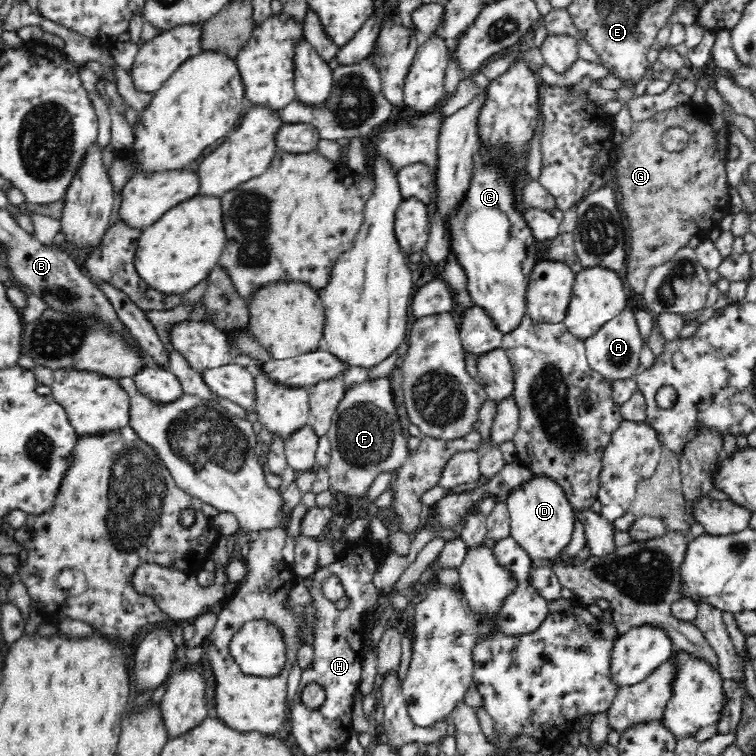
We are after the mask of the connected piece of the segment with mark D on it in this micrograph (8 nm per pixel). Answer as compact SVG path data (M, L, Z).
M532 475L530 480L512 488L507 496L505 504L510 514L510 536L531 554L533 562L544 562L562 555L570 544L575 521L563 486L548 476Z

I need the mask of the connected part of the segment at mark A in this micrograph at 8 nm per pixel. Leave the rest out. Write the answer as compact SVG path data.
M625 306L618 316L612 317L592 336L585 338L585 352L592 369L608 377L610 382L619 378L626 378L636 374L640 352L642 352L642 331L640 330L634 310Z

